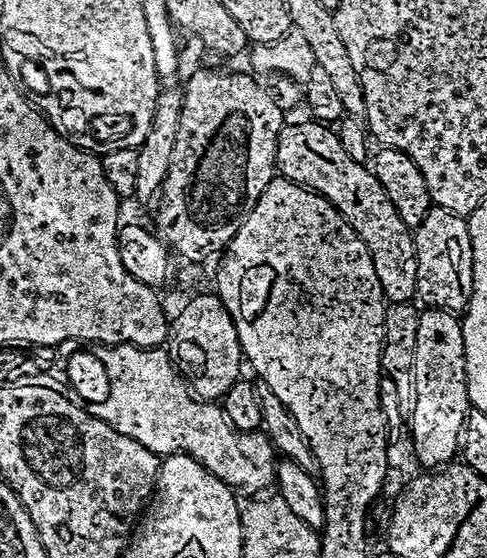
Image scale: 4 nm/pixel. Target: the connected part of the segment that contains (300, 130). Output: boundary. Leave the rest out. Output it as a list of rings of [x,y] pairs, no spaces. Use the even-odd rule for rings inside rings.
[[[307,121],[308,123],[292,123],[280,128],[276,137],[276,166],[275,170],[283,178],[292,183],[307,187],[322,196],[332,208],[358,233],[358,237],[366,245],[370,253],[370,261],[374,261],[374,273],[378,273],[378,285],[382,289],[388,303],[407,303],[416,299],[416,244],[413,232],[398,217],[390,197],[386,197],[386,189],[367,166],[363,167],[360,159],[350,157],[342,145],[339,134],[331,126]]]

